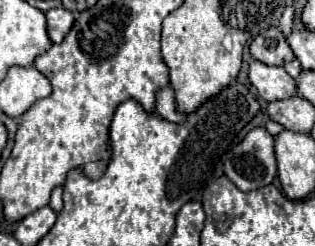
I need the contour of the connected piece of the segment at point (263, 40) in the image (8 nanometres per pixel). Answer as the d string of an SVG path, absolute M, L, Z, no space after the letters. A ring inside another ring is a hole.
M270 27L256 35L250 43L250 55L266 65L286 65L294 61L294 53L278 27Z

